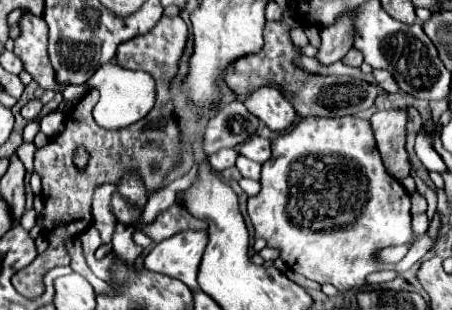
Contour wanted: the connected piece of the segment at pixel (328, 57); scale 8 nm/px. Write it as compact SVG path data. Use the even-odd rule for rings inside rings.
M341 17L337 25L325 27L321 31L321 47L315 55L315 59L321 65L331 65L335 61L341 61L345 53L353 47L353 23L349 17Z

